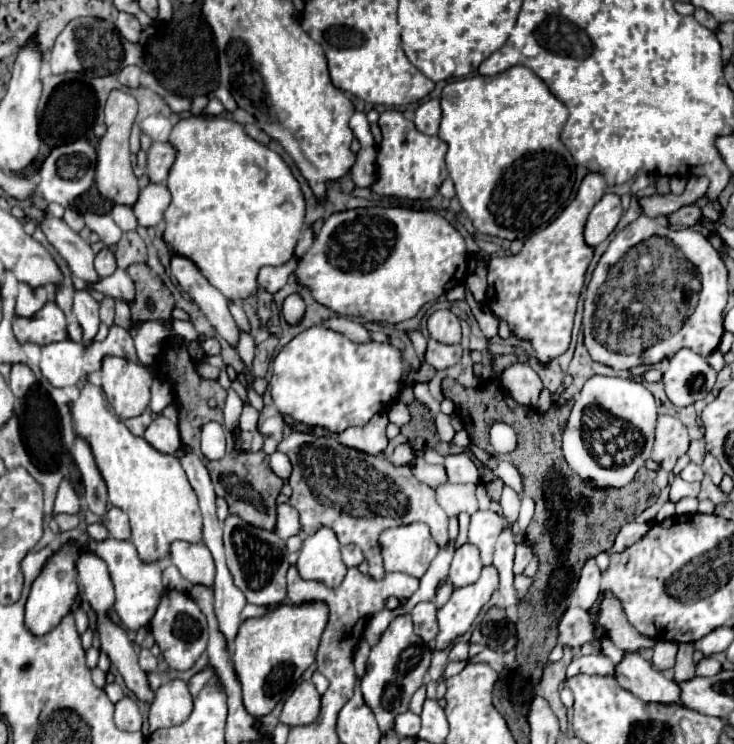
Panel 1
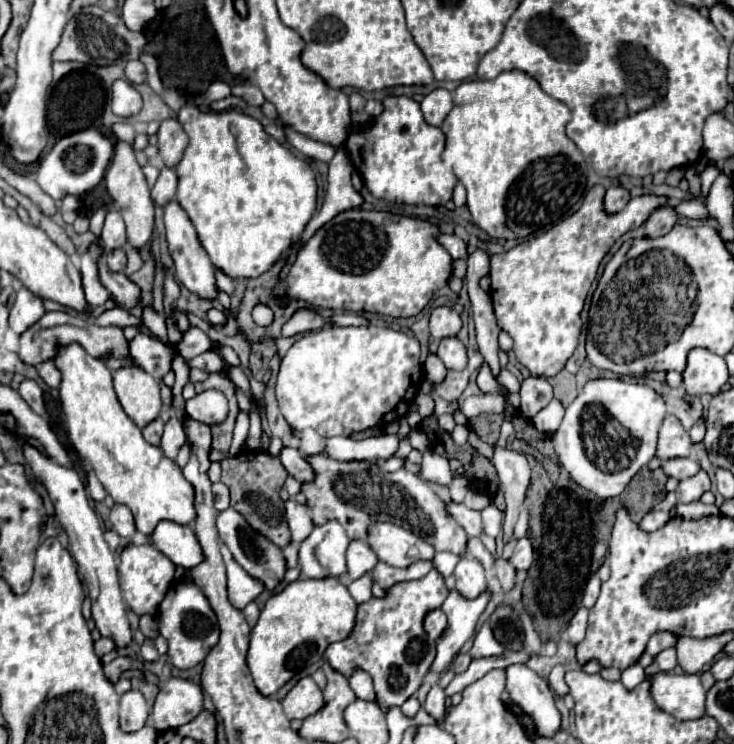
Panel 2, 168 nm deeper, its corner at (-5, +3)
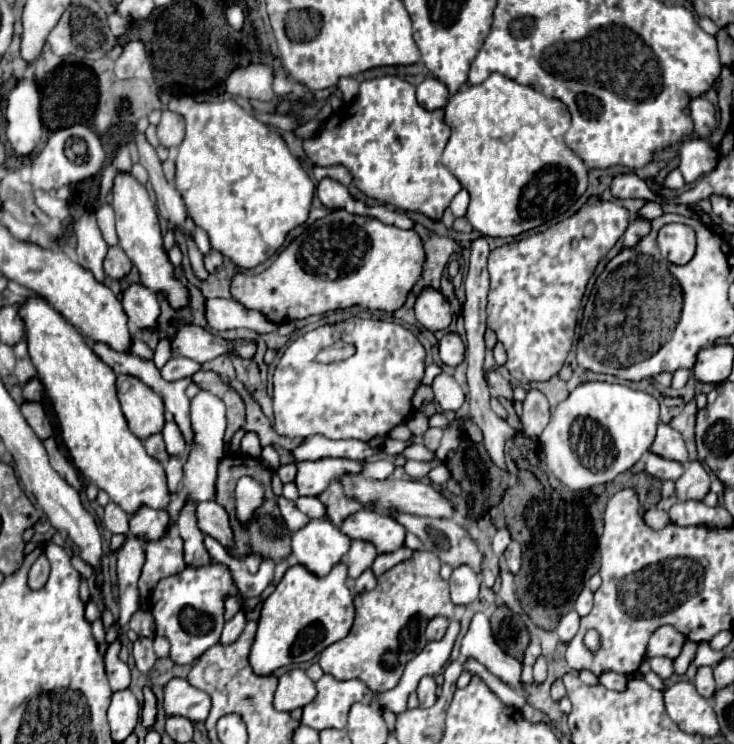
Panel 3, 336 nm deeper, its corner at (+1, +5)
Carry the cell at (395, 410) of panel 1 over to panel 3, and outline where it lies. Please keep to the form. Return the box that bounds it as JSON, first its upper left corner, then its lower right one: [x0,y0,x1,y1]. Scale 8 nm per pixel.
[406,412,428,438]

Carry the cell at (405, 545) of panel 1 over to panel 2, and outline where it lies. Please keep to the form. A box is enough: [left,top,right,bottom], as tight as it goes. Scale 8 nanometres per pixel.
[366,522,434,568]

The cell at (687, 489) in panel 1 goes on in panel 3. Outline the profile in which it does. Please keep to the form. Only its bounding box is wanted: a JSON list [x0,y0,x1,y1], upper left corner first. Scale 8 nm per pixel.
[676,462,710,500]

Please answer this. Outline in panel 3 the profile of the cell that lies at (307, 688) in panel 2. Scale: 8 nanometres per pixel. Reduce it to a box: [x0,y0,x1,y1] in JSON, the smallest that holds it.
[274,668,316,712]

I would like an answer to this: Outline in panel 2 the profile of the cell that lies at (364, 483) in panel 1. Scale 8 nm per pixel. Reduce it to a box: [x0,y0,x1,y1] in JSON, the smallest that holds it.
[302,454,468,556]

